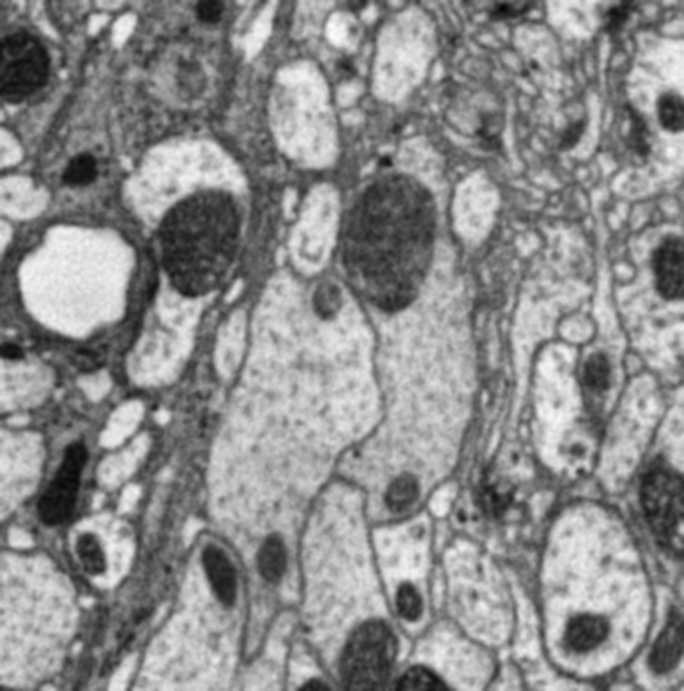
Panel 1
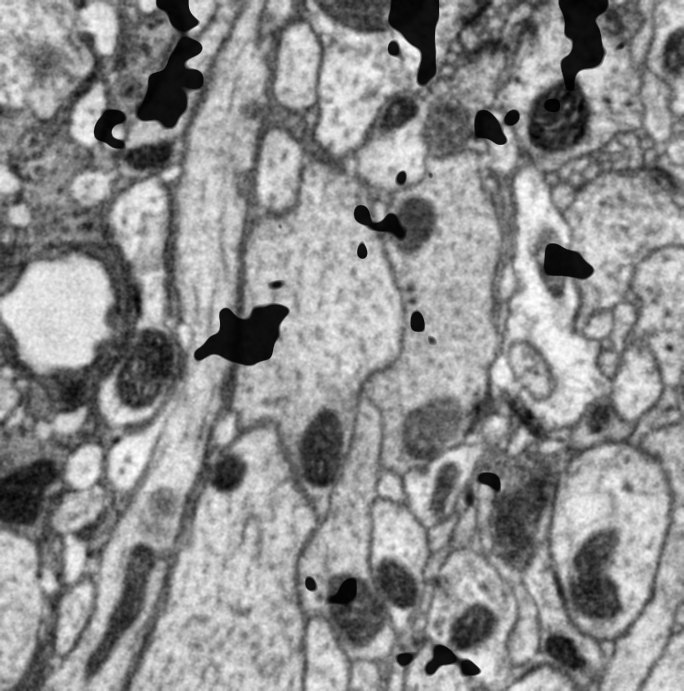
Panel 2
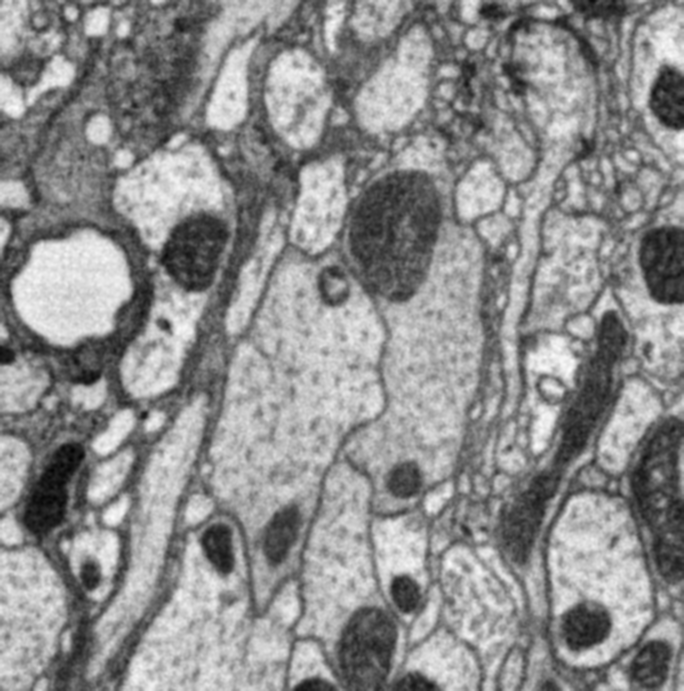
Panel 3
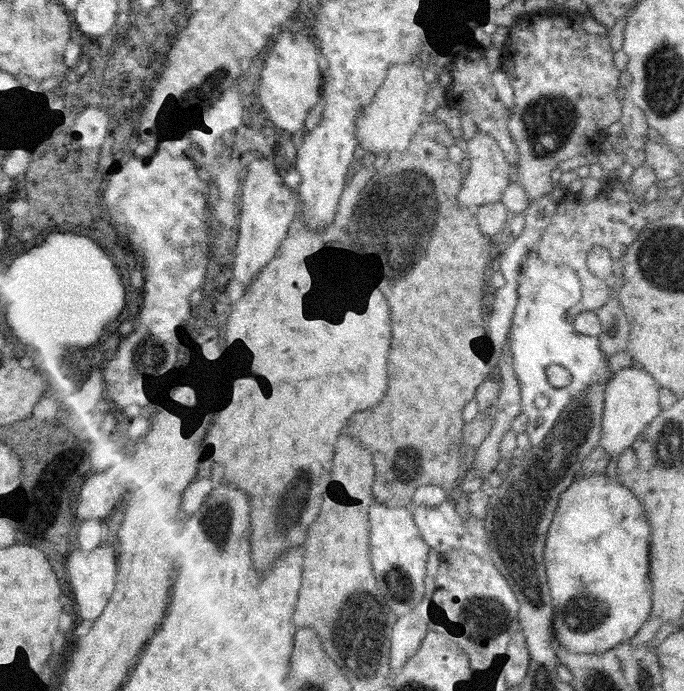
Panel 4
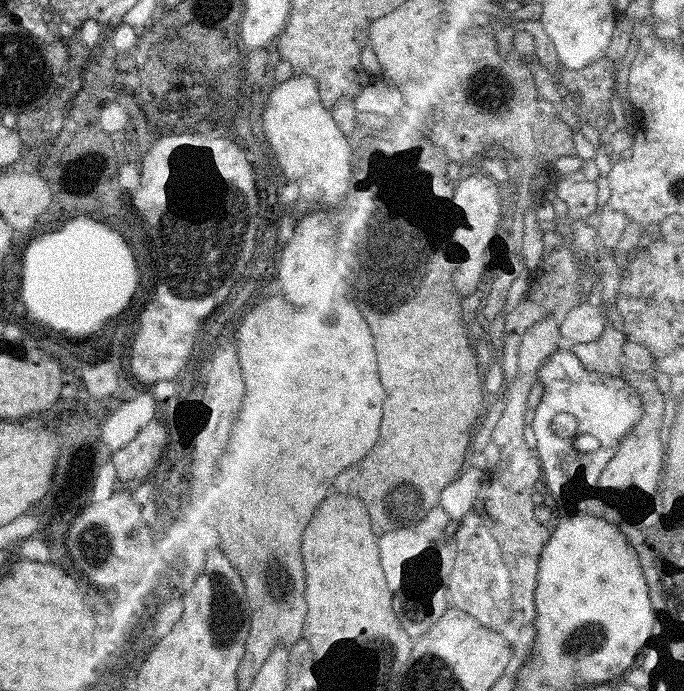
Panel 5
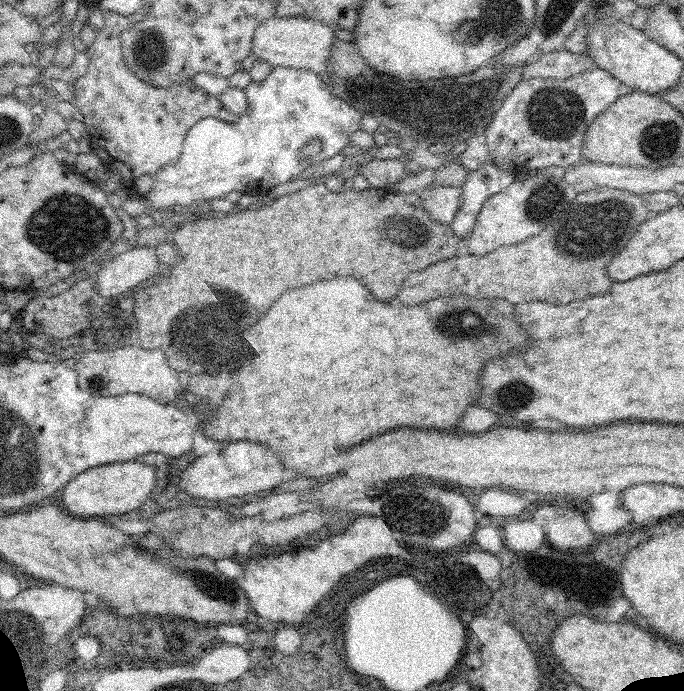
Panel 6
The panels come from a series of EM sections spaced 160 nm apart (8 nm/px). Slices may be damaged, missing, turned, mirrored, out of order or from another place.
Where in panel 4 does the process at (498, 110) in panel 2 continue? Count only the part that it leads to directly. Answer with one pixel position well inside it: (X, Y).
(489, 174)

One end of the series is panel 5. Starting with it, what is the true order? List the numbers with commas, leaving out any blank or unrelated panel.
5, 1, 3, 4, 6, 2

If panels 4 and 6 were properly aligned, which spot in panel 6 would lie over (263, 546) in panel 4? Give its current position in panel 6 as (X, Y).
(552, 341)

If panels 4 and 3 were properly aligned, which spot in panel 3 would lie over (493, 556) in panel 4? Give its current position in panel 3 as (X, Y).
(496, 560)

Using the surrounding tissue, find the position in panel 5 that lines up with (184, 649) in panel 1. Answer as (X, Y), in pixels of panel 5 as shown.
(187, 645)

